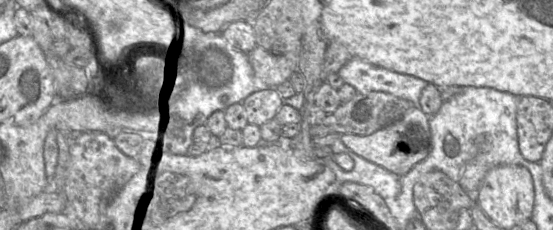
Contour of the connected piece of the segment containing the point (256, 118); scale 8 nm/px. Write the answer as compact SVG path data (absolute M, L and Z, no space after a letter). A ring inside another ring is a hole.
M275 88L257 90L242 102L246 111L248 124L259 127L274 119L283 104L284 100Z

